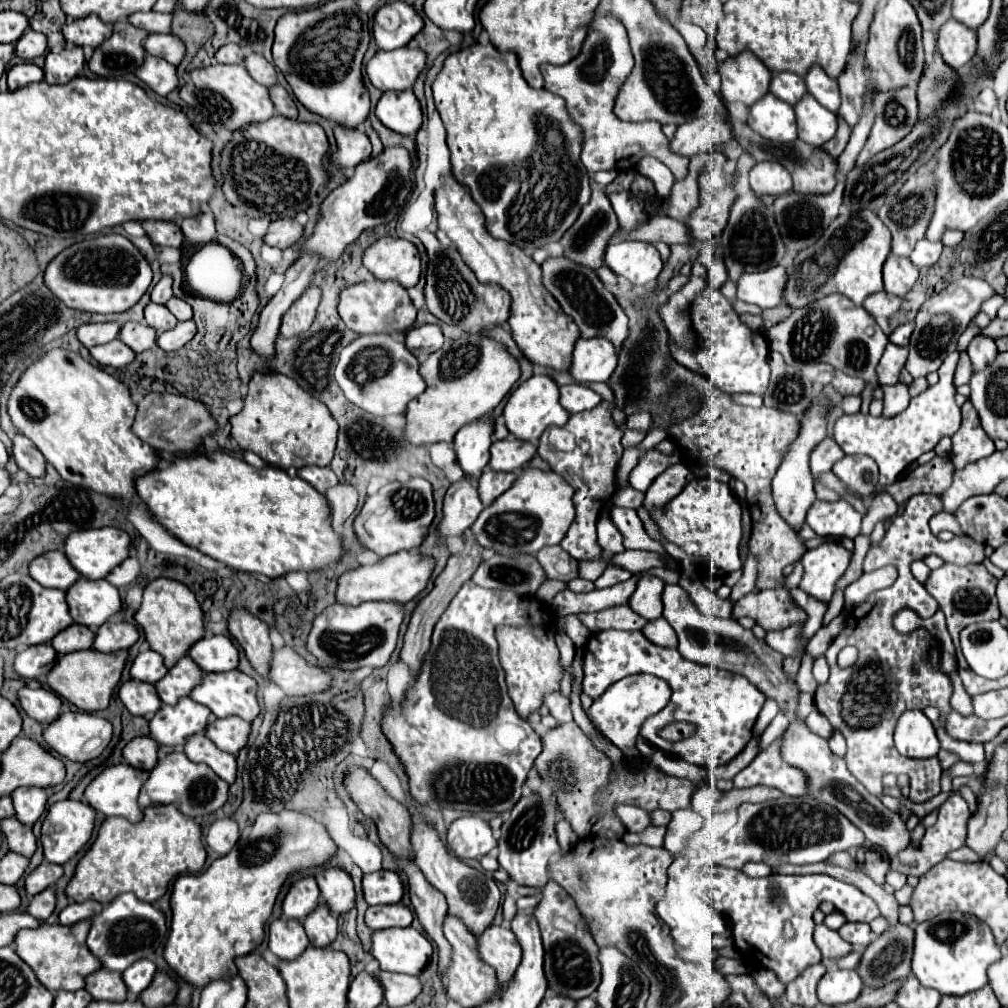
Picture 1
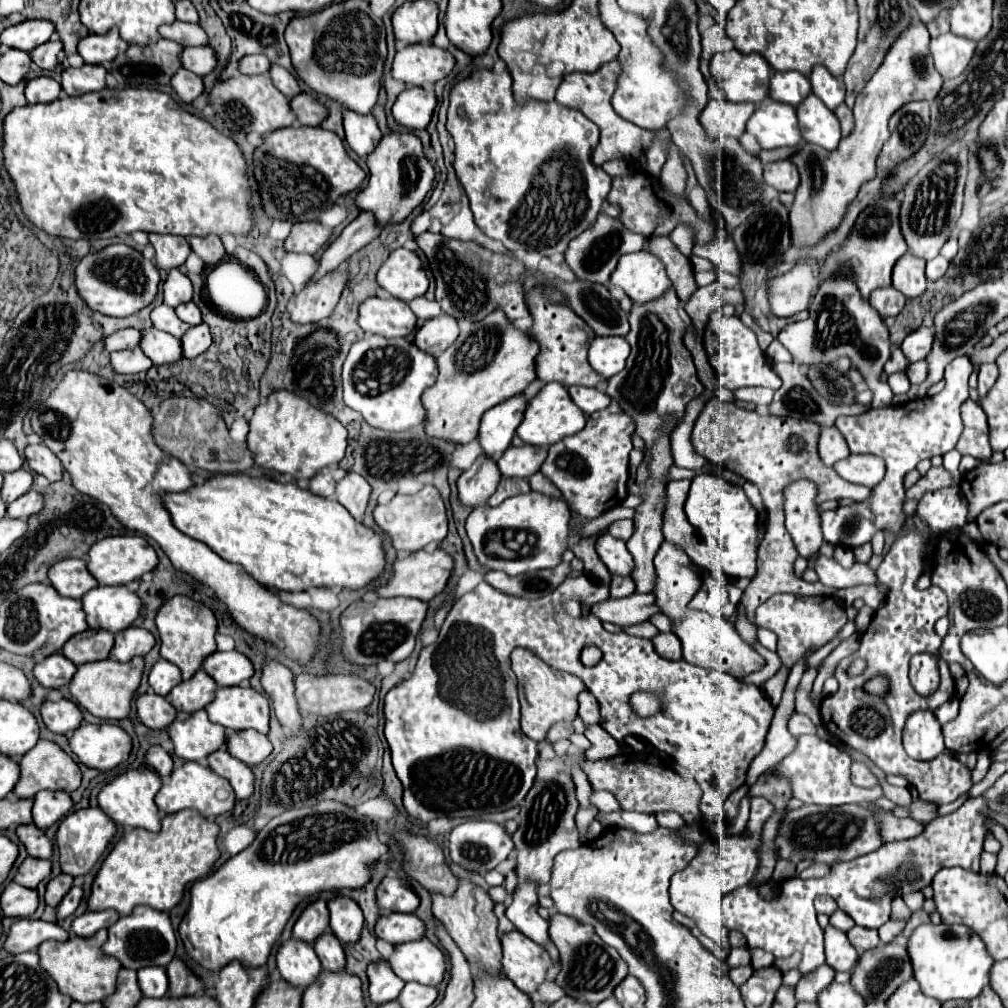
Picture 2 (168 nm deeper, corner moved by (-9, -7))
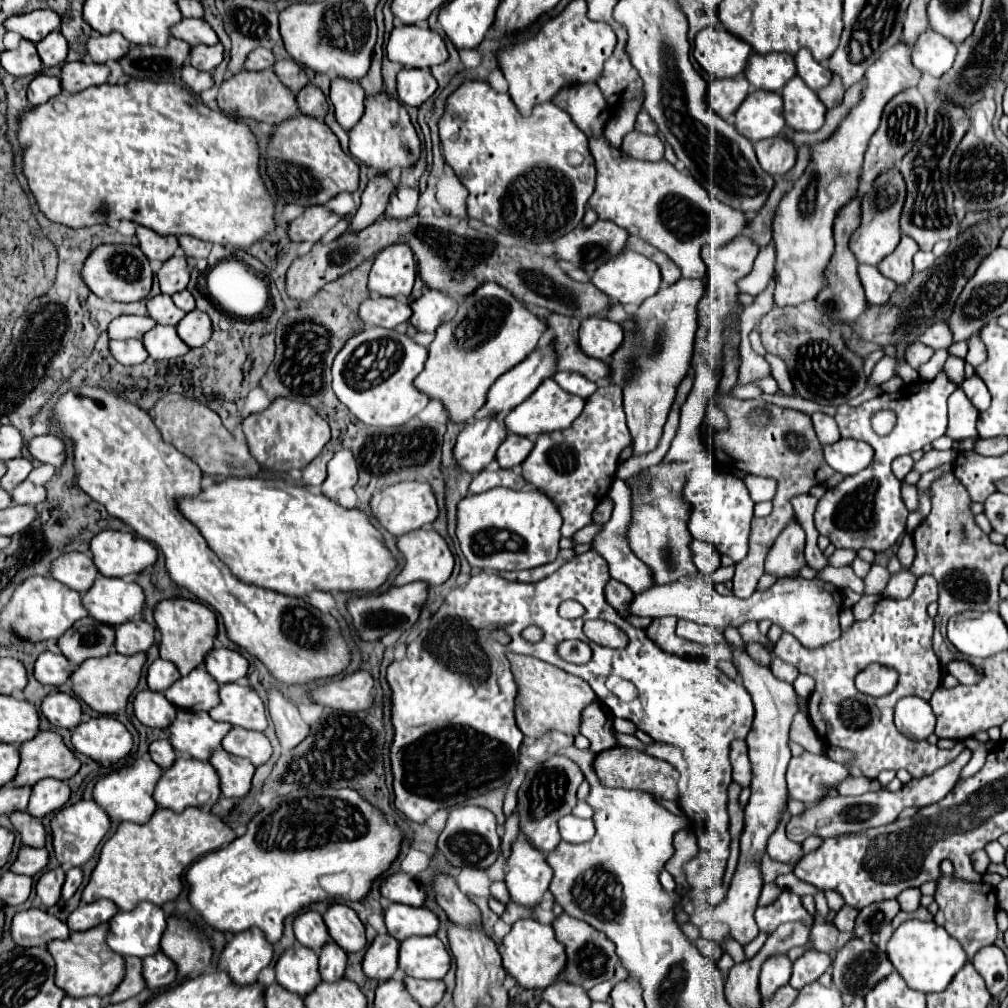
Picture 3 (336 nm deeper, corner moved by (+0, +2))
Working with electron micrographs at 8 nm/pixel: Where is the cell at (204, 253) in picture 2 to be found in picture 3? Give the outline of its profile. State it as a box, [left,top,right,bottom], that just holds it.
[178,235,212,259]

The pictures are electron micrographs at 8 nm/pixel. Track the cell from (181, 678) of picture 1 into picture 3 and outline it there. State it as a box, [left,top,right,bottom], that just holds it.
[164,665,220,711]

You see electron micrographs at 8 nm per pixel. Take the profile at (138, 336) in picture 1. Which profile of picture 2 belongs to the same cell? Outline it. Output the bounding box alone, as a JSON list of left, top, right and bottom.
[139,328,183,366]

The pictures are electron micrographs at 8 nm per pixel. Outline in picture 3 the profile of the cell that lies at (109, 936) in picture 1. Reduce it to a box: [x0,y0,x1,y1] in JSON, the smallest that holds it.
[108,903,166,957]

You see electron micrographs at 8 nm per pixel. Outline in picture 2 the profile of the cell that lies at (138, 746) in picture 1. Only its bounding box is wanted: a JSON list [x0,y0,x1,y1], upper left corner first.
[145,746,173,778]

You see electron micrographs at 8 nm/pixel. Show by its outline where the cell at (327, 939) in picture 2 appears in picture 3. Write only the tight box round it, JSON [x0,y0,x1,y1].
[318,941,346,983]

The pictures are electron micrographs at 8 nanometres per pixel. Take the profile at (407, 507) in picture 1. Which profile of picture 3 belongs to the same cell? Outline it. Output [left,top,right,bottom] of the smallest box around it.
[372,481,438,537]

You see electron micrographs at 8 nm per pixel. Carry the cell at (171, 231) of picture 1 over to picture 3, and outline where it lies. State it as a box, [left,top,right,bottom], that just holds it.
[136,225,178,261]

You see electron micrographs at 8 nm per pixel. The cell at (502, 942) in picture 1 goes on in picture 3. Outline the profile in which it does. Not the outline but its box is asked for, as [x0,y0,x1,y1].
[502,919,566,989]

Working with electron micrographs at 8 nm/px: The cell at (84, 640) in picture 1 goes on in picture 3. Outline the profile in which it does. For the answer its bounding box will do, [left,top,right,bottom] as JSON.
[58,617,114,665]

